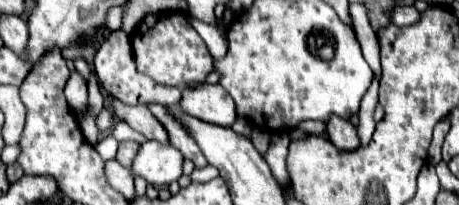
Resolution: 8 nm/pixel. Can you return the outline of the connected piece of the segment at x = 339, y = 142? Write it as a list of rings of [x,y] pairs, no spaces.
[[[330,118],[326,132],[330,136],[330,142],[338,150],[358,150],[360,148],[360,138],[358,138],[356,128],[344,118]]]

